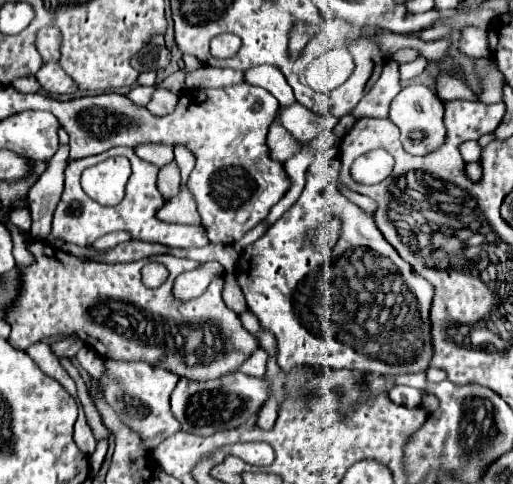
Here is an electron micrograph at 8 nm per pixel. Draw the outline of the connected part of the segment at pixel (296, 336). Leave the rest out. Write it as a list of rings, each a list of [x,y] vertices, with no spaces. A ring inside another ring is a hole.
[[[332,147],[310,165],[306,187],[300,199],[282,215],[282,219],[278,219],[278,223],[268,227],[268,231],[254,245],[248,245],[240,255],[236,275],[248,309],[258,317],[262,329],[276,337],[278,367],[282,373],[298,367],[316,367],[322,371],[350,369],[392,377],[400,373],[426,371],[434,355],[430,321],[434,287],[424,277],[416,275],[416,271],[382,237],[372,215],[364,213],[336,189],[338,171],[340,149]],[[330,211],[342,219],[344,227],[340,251],[332,251],[332,259],[326,267],[322,267],[322,259],[318,259],[322,253],[318,253],[314,247],[308,247],[304,231],[318,227],[322,221],[328,221]]]

